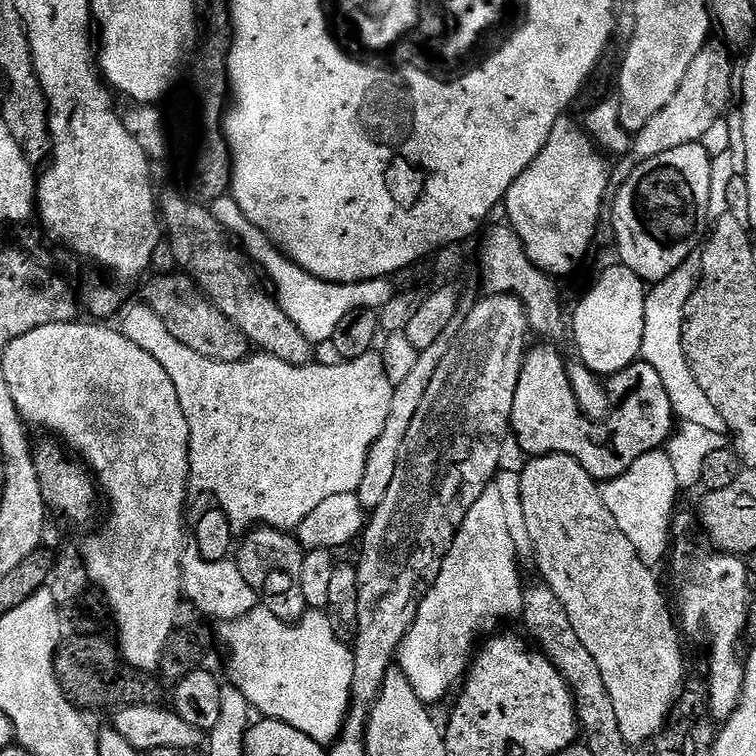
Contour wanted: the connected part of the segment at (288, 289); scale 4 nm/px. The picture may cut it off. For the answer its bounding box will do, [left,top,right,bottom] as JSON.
[243,226,394,366]

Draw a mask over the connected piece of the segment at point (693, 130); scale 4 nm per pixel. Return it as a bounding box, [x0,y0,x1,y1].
[630,42,733,161]

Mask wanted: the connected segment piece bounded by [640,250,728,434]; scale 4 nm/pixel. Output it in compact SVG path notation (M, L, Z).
M701 251L692 252L690 258L674 274L665 280L651 285L646 298L646 326L643 327L643 342L640 347L641 359L658 371L670 397L673 415L680 420L697 423L714 433L726 434L728 427L718 410L711 405L710 398L702 391L702 386L694 378L689 363L686 362L685 348L682 346L682 330L684 329L684 311L688 300L694 294L696 283L700 281Z

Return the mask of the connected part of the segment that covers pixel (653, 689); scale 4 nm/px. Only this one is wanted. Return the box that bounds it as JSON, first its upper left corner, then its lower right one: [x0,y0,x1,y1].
[520,454,685,746]

